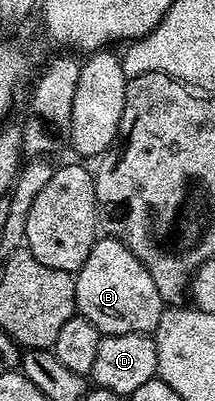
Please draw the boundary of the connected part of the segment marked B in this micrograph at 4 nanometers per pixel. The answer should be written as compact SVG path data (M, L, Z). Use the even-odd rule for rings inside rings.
M97 236L86 263L74 274L76 278L76 307L79 316L90 319L102 335L126 335L127 333L151 334L162 319L166 303L150 279L150 271L117 237Z

